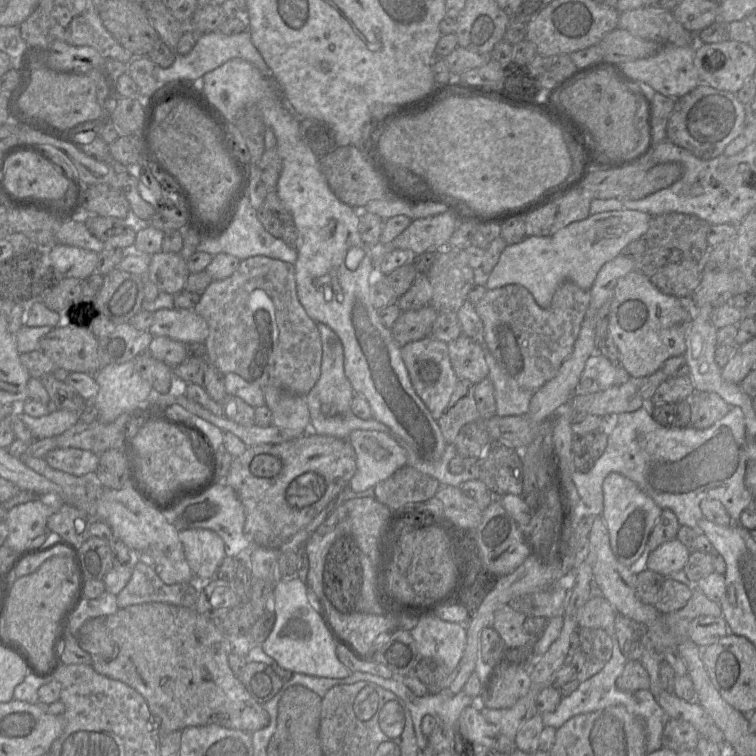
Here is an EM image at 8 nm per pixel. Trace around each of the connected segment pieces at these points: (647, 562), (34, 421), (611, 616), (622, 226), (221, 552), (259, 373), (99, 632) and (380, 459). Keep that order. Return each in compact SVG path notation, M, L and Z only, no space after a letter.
M674 538L651 551L637 567L642 566L667 578L670 574L683 570L689 555L690 550Z
M52 409L48 414L40 417L20 413L20 419L30 430L35 440L60 435L79 421L79 412Z
M593 595L577 612L578 627L602 629L608 635L615 635L616 615L616 610L602 595Z
M630 209L590 214L586 219L572 222L551 236L527 236L521 242L507 245L499 261L488 276L487 290L505 285L525 287L543 309L549 308L557 288L565 281L571 281L584 290L590 290L603 265L617 256L634 240L643 238L649 228L651 215Z
M202 528L179 530L179 539L195 580L205 583L213 579L226 557L223 539L216 532Z
M253 256L241 260L233 274L222 280L213 280L204 292L200 295L200 300L194 307L194 311L203 317L207 322L209 334L204 341L206 346L206 359L210 365L216 367L223 374L235 373L247 382L263 389L266 386L276 387L285 392L295 395L305 396L314 387L321 373L322 343L317 323L312 320L301 305L297 297L296 275L293 264L279 259L272 259L266 256Z
M148 602L135 604L126 608L119 608L117 612L107 616L100 616L86 621L77 634L79 646L91 656L93 669L106 677L121 681L139 692L147 702L150 713L159 722L159 733L168 734L172 731L181 731L189 726L205 726L215 724L228 729L254 733L269 723L269 714L263 704L258 703L248 692L242 681L231 670L228 663L228 637L220 629L218 621L213 621L198 613L195 608L172 605L164 602Z
M355 430L349 442L356 453L356 472L349 483L354 492L374 488L407 465L405 449L383 432Z

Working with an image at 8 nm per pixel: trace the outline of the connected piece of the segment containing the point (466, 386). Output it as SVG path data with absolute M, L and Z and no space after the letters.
M460 379L442 416L437 420L447 444L454 444L460 429L480 419L474 398L474 384Z

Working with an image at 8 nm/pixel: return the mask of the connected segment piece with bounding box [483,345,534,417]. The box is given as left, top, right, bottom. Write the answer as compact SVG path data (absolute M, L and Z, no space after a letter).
M484 345L483 352L489 368L488 378L494 387L496 415L505 417L527 414L534 392L520 388L513 380L507 379L495 358Z

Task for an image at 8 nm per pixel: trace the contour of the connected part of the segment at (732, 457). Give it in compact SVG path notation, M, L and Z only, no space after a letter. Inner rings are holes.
M649 405L606 420L608 443L605 451L588 472L576 470L572 473L581 511L601 516L602 484L612 472L633 481L662 510L673 511L680 526L698 529L698 521L704 518L700 510L703 499L720 501L732 522L737 524L743 510L752 507L754 497L744 482L749 460L745 417L740 407L731 407L725 417L704 430L690 425L684 428L665 427L653 418Z

